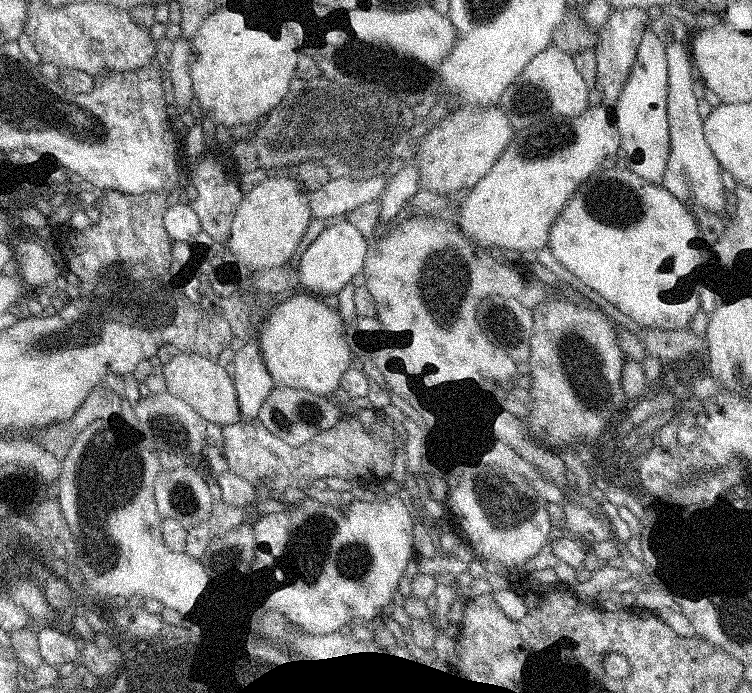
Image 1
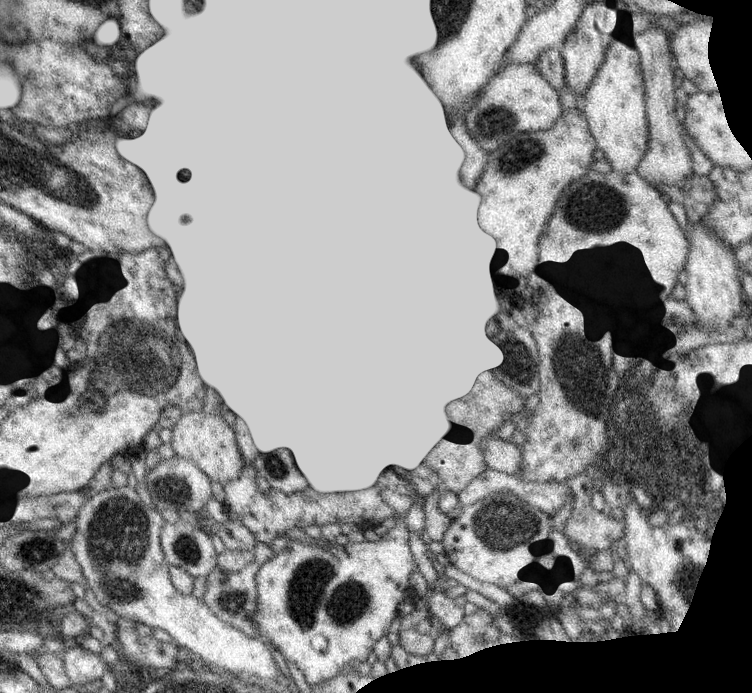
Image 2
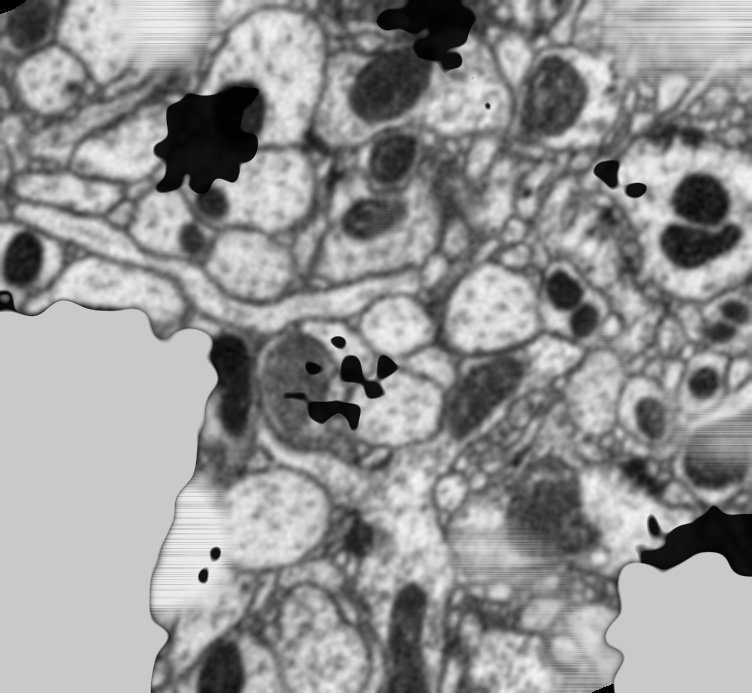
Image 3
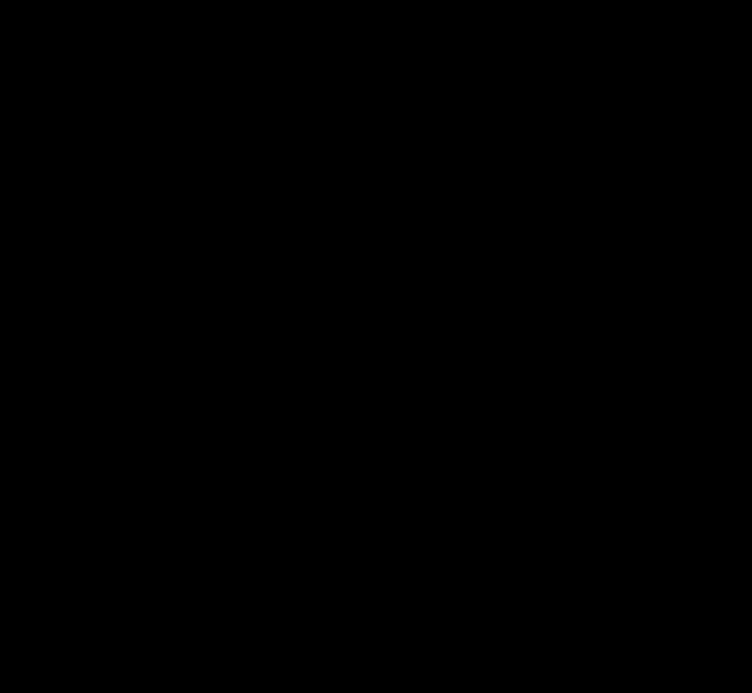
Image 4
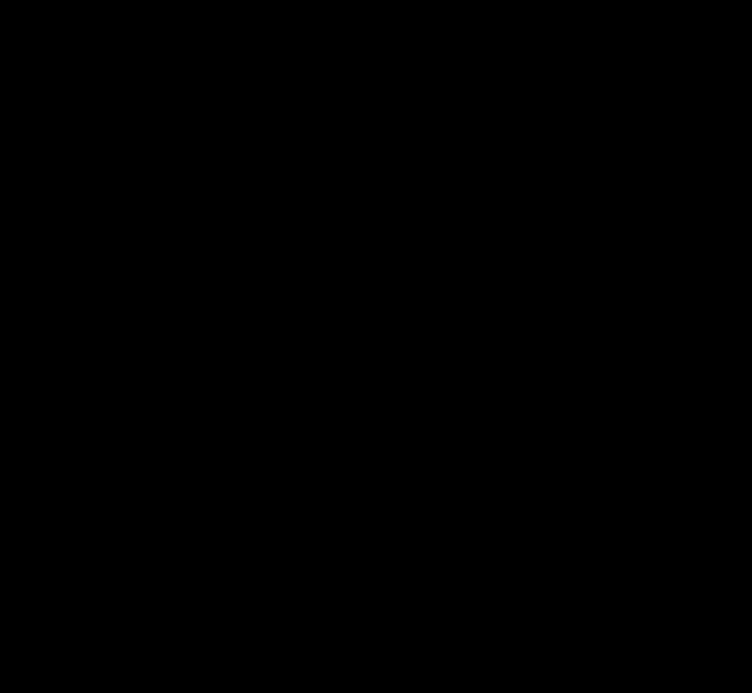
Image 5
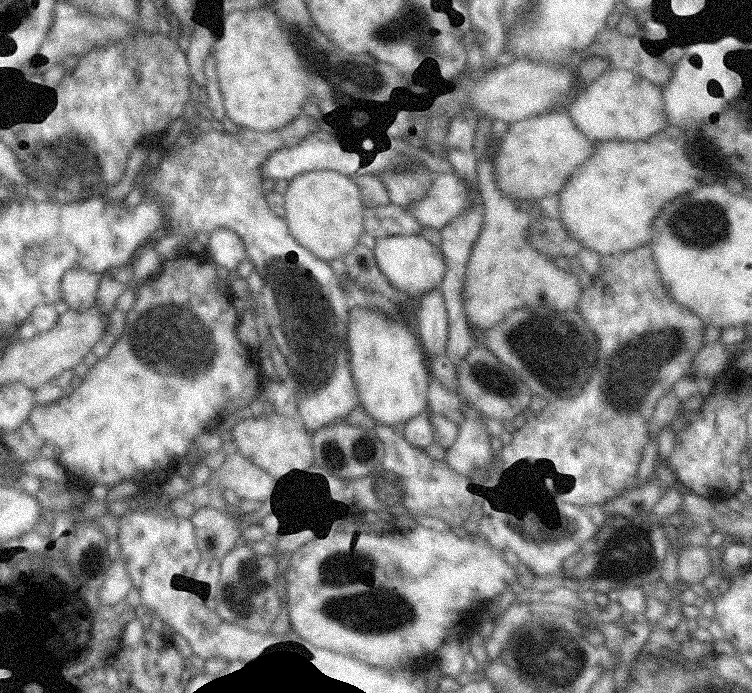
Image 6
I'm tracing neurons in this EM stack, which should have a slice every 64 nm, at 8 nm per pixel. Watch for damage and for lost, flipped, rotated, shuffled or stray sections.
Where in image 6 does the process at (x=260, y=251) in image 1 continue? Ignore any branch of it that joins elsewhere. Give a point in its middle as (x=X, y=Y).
(x=323, y=209)

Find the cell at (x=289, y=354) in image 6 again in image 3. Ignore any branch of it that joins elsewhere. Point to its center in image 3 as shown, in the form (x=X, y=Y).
(x=406, y=577)

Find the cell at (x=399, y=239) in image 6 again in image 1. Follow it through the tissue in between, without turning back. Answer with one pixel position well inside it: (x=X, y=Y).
(x=334, y=256)

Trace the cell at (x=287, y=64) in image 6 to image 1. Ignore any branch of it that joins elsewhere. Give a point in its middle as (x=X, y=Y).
(x=241, y=61)

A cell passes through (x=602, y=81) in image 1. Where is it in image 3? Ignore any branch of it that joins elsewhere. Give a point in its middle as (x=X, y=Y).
(x=65, y=189)

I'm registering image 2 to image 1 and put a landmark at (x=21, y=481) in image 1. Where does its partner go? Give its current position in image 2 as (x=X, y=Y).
(x=31, y=545)

